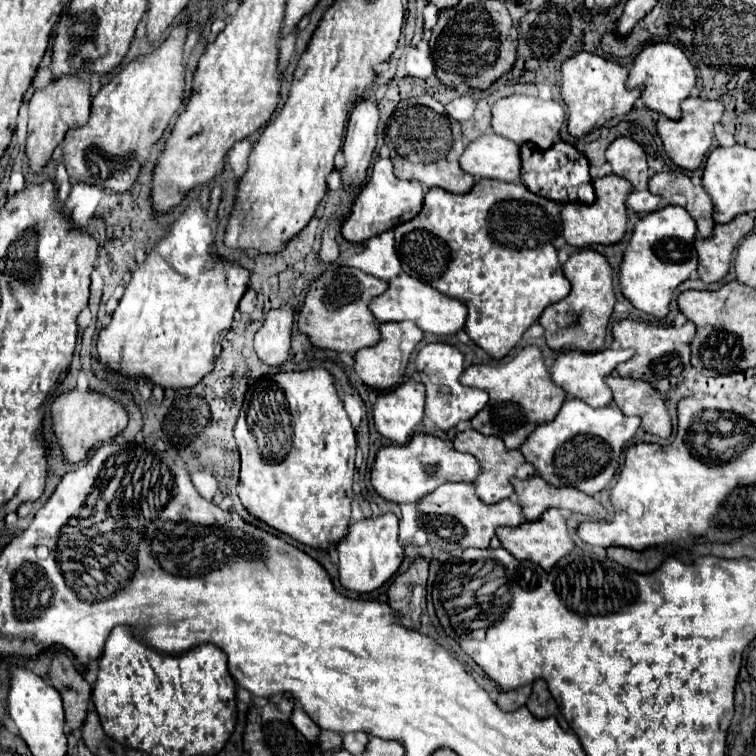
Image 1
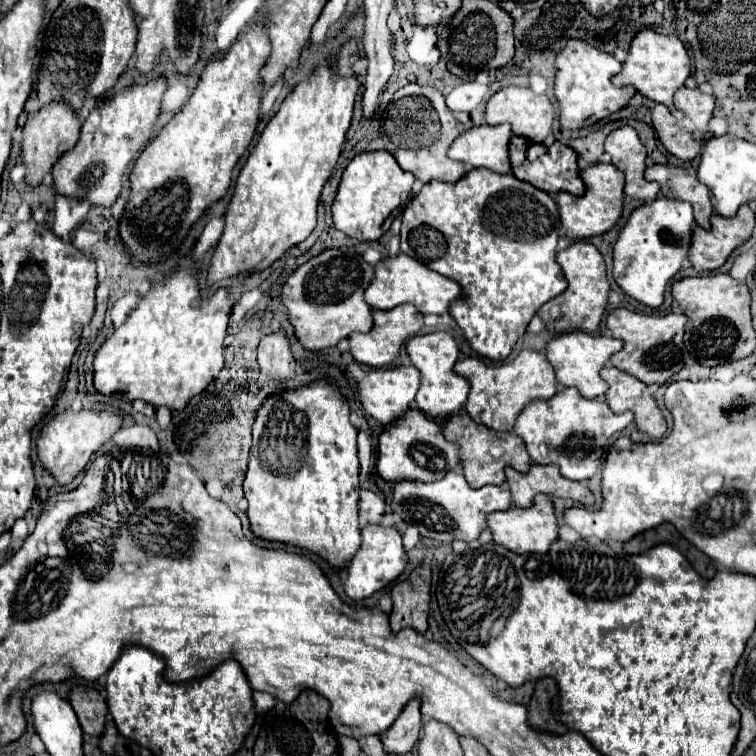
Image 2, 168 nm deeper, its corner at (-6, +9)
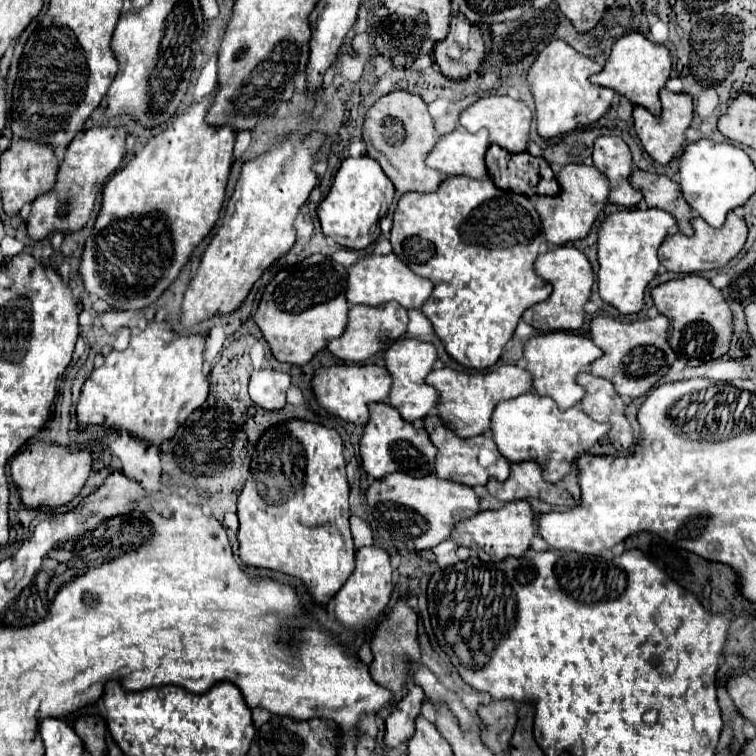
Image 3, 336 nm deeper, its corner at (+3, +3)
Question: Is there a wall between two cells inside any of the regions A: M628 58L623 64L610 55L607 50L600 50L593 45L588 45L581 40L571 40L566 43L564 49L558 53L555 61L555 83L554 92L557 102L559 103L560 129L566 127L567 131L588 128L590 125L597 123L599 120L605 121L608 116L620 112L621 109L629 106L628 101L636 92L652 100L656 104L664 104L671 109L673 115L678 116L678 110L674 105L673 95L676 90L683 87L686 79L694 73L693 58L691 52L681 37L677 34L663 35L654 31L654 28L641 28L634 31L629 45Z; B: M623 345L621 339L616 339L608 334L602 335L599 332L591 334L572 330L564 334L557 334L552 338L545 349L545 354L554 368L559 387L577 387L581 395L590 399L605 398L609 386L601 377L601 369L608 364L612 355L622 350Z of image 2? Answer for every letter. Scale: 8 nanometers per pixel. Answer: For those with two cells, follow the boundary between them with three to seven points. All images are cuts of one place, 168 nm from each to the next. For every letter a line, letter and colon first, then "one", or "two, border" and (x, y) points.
A: two, border (623, 64), (611, 81), (616, 86), (633, 86), (637, 91)
B: one

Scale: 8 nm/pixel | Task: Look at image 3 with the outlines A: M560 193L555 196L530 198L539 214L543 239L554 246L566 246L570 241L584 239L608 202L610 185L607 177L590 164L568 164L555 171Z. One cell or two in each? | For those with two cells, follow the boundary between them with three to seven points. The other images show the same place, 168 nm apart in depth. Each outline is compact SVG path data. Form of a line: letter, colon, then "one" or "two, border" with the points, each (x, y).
A: one

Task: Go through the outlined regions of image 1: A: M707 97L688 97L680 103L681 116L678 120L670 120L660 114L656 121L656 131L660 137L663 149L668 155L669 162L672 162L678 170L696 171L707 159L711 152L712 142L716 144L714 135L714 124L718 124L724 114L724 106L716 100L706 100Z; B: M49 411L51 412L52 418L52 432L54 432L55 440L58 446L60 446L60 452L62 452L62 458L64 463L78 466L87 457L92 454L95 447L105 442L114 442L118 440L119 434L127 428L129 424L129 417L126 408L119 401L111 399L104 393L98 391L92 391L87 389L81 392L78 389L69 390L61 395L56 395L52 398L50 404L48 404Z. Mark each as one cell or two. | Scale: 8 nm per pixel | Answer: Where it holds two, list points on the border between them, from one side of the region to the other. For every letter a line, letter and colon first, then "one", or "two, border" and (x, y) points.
A: one
B: one

